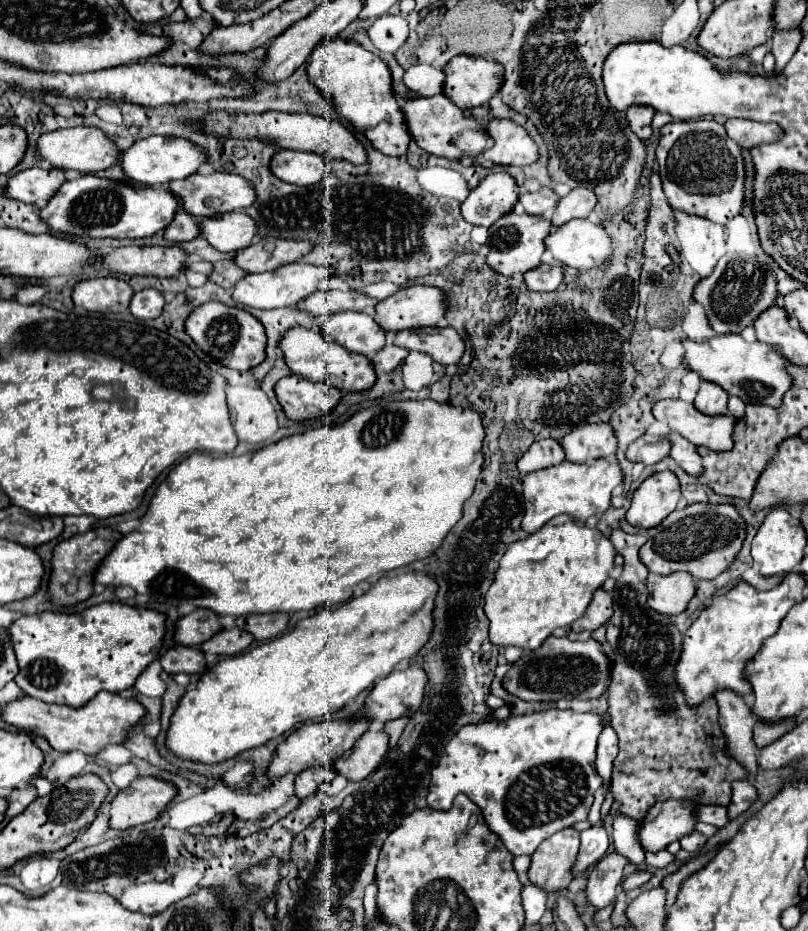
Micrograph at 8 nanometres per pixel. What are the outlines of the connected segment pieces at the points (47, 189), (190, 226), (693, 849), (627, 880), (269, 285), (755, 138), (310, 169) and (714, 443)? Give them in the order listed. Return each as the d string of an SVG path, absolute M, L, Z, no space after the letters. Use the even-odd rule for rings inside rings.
M38 166L30 170L22 170L10 176L2 196L18 202L26 202L32 206L44 206L56 190L64 182L64 172L48 166Z
M178 212L164 230L164 238L170 242L188 242L188 240L196 238L198 234L200 234L198 222L186 212Z
M692 832L690 836L682 836L682 840L680 840L680 848L690 852L690 854L700 852L704 848L704 844L706 844L706 838L702 834L698 834L698 832Z
M636 870L636 872L630 872L630 874L624 876L624 880L620 882L620 888L622 888L622 890L640 888L642 884L646 884L646 880L650 880L650 876L652 876L650 870Z
M286 264L282 268L270 270L270 272L260 272L260 274L246 274L236 282L232 288L232 300L240 306L250 306L250 308L260 308L260 310L270 310L270 308L282 308L282 306L294 306L300 298L310 296L316 292L320 280L324 280L328 274L332 274L324 266L314 266L314 264Z
M730 118L724 126L728 130L728 136L746 150L758 144L776 142L782 132L782 128L774 122L754 122L754 120L742 120L742 118Z
M278 150L270 160L270 172L282 182L296 186L310 186L322 182L326 176L326 162L318 154L296 152L296 150Z
M658 400L658 404L652 408L652 414L694 446L706 446L714 452L722 452L730 450L734 444L732 428L736 418L730 414L702 416L694 404L684 400Z

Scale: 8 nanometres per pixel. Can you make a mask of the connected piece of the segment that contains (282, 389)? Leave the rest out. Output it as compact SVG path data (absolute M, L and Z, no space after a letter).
M290 374L276 384L276 398L290 420L312 420L334 410L342 394L326 382L310 382Z

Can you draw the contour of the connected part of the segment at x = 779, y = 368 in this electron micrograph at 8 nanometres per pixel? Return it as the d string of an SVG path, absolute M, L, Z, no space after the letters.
M724 334L714 336L708 342L682 340L682 346L690 370L698 372L702 380L718 384L730 396L742 398L746 404L768 404L776 408L782 404L782 396L792 386L786 372L788 362L782 360L782 354L770 344L746 342L740 334Z

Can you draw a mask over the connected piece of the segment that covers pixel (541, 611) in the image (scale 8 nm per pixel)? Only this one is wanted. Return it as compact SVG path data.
M568 514L548 520L538 532L510 544L486 594L490 642L536 650L554 628L570 626L584 616L592 594L614 568L616 550L600 530L576 524Z

